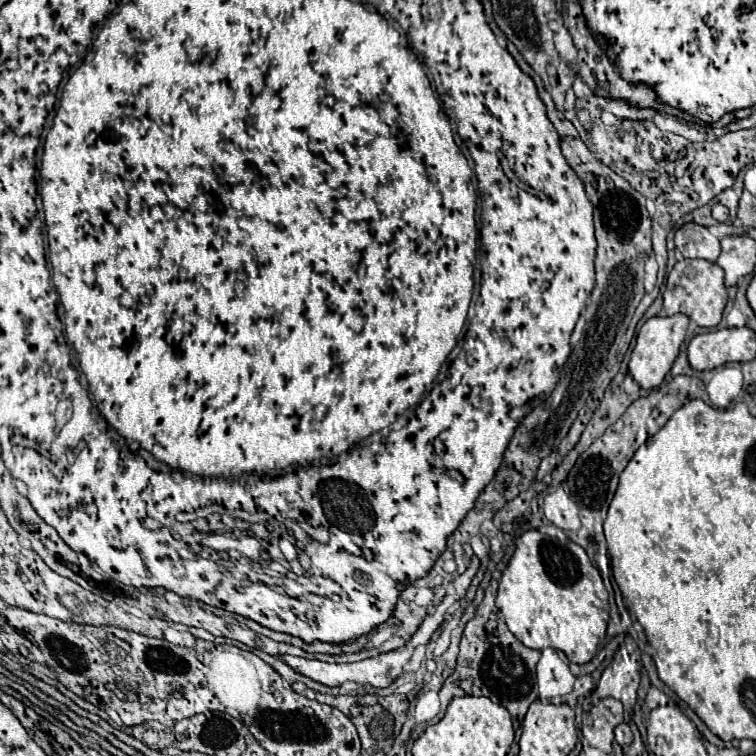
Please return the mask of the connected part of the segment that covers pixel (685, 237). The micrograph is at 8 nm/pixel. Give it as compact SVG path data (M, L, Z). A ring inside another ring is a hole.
M686 223L676 231L676 249L684 257L698 257L706 261L716 261L720 255L720 241L702 225Z

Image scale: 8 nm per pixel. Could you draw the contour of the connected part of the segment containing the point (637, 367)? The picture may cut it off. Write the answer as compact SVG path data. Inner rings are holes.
M682 313L672 317L652 317L640 327L636 335L636 345L630 355L628 373L642 389L656 389L662 383L664 375L670 371L674 359L678 357L680 345L684 343L686 337L686 327L688 327L688 317Z

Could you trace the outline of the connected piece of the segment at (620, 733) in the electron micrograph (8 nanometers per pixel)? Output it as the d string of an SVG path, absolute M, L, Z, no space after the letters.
M622 723L614 729L616 741L622 746L626 747L632 743L633 735L627 723Z

